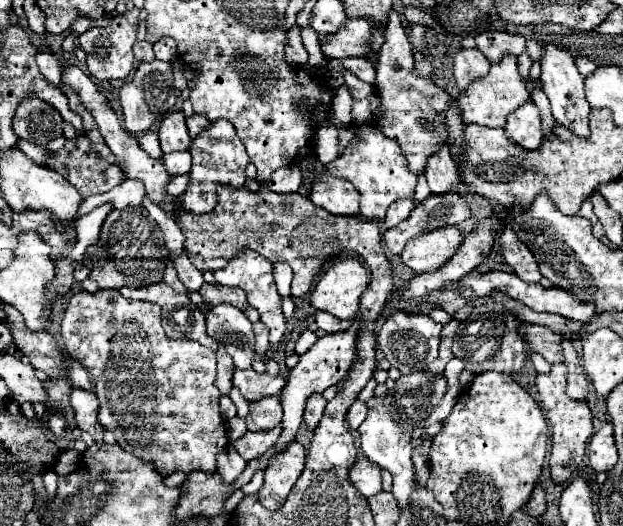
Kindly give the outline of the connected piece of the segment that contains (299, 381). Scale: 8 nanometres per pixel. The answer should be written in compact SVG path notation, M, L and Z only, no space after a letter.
M354 321L354 325L346 333L332 333L332 335L320 337L304 355L300 355L298 365L290 371L288 385L282 391L282 407L284 407L282 433L280 433L280 437L278 437L276 445L274 445L274 453L282 453L296 439L308 397L314 395L314 393L324 393L328 387L338 385L348 375L350 365L352 365L354 355L356 355L358 325L360 325L360 321Z

